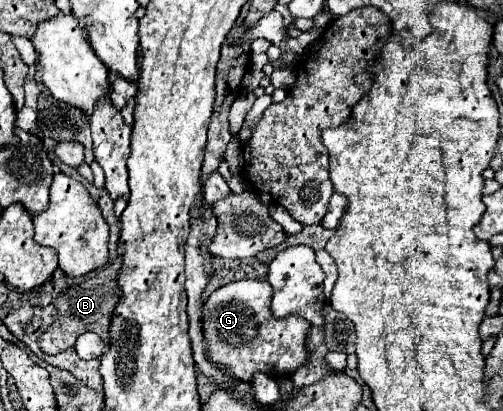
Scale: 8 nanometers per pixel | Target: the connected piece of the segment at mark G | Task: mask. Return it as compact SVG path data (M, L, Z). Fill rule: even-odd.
M238 280L218 288L204 302L204 334L208 338L208 358L220 368L230 368L230 372L252 382L254 374L262 372L272 378L290 378L300 366L308 364L310 352L306 348L308 320L300 316L288 316L276 320L270 312L272 288L266 280Z

